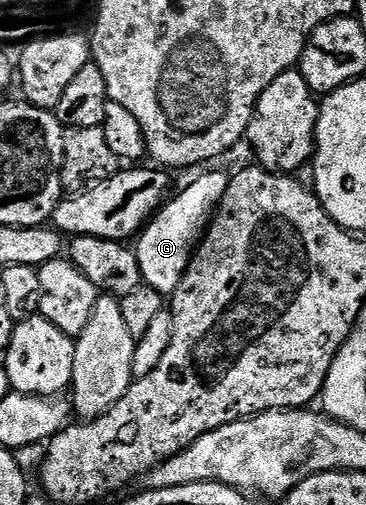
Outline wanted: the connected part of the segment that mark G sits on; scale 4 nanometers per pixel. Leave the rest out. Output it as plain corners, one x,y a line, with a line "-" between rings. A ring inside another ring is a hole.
204,173
196,177
176,198
169,200
148,222
135,244
138,267
144,276
143,284
154,291
171,295
178,287
186,267
192,262
193,252
203,238
214,214
216,206
226,195
229,174

